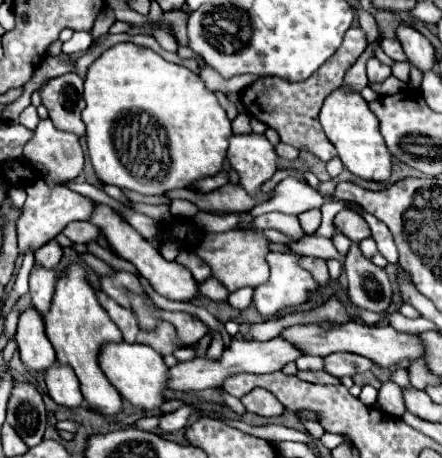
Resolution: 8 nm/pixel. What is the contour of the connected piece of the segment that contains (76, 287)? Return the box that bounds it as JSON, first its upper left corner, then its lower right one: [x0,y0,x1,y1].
[44,264,122,416]

